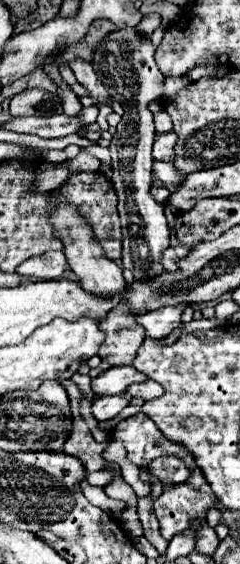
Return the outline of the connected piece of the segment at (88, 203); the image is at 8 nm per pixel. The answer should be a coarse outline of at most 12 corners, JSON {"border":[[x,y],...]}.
{"border":[[101,173],[63,183],[113,261],[121,259],[117,195]]}

